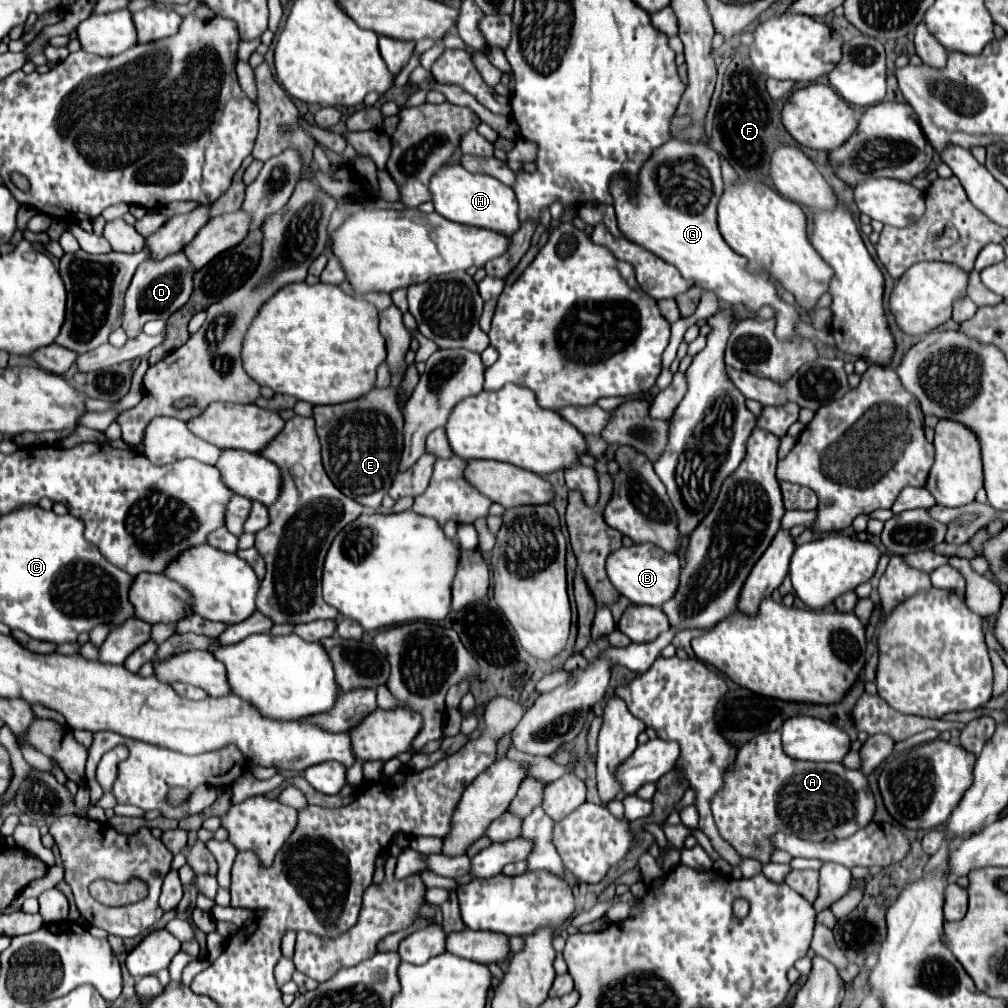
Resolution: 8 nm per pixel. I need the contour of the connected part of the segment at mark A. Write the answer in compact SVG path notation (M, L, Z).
M776 730L754 736L738 750L736 760L724 772L724 786L710 800L710 810L714 814L718 832L722 832L722 838L728 840L742 858L754 858L760 864L768 864L774 852L772 836L776 832L794 834L810 842L820 842L826 836L848 838L874 818L876 802L868 786L868 780L860 770L850 770L844 764L832 764L832 762L794 760L788 754L784 754L780 732Z

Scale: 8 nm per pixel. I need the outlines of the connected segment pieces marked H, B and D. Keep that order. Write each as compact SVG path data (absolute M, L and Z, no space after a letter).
M444 166L440 172L434 174L430 182L430 192L432 192L436 212L446 220L466 224L466 226L490 228L508 238L514 236L514 232L520 228L518 200L514 190L506 184L500 184L492 176L472 174L462 166Z
M632 544L630 548L620 548L608 556L606 562L608 578L616 590L622 592L632 604L646 604L646 606L662 606L670 600L680 582L680 560L676 554L664 552L654 544Z
M178 250L174 254L164 256L162 260L144 260L132 278L132 284L126 292L126 306L124 306L124 332L128 338L136 338L142 332L142 326L148 320L168 320L170 314L174 314L178 308L182 308L188 298L192 296L192 284L194 284L196 270L192 268L190 260L186 258L184 250Z

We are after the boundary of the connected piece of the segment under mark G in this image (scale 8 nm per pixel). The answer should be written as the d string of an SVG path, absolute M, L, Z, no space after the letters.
M670 138L666 144L656 148L652 152L652 156L642 164L642 168L638 172L638 184L628 180L624 174L616 174L610 182L610 192L614 198L618 228L628 240L634 240L634 244L640 244L642 248L654 252L658 258L676 266L684 278L694 280L704 290L716 292L718 298L726 304L744 306L746 310L752 310L752 312L760 310L760 306L764 306L764 304L774 306L778 312L776 336L780 340L786 340L796 334L794 324L800 320L796 314L796 308L788 306L780 300L780 296L776 294L774 282L768 276L750 274L746 270L746 260L742 256L738 256L720 236L716 208L718 208L718 200L724 192L724 184L720 178L718 154L712 148L708 148L706 142L698 144L698 142L688 142L688 140L680 140L680 138Z

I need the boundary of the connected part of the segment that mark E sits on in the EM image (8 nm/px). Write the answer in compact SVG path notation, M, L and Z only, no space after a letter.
M372 388L366 396L346 404L316 406L314 420L322 444L322 462L334 486L358 504L376 510L400 464L404 416L396 400L396 390Z

